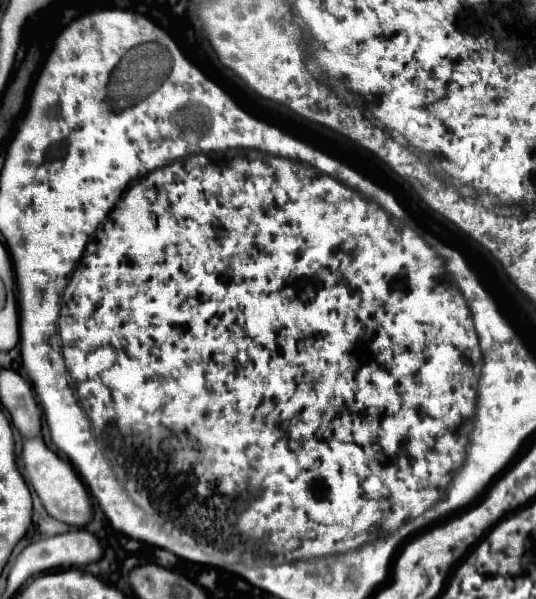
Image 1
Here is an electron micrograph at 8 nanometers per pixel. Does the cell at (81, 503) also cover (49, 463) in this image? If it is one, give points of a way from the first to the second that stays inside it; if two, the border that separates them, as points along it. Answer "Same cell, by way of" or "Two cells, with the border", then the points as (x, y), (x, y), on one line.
Same cell, by way of (68, 484)

